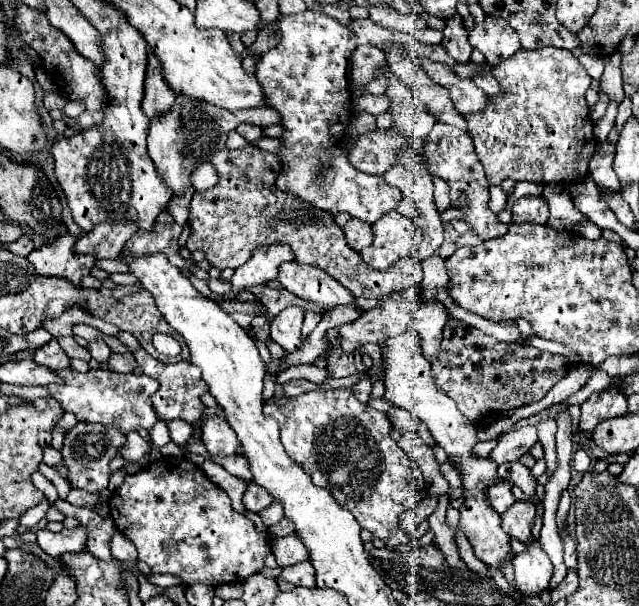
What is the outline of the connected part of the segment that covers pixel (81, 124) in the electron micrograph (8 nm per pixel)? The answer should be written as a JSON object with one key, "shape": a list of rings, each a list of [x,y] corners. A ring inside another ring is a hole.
{"shape":[[[85,110],[78,118],[71,119],[69,117],[63,116],[62,119],[64,118],[67,126],[78,128],[80,130],[87,130],[94,126],[92,114],[95,113]]]}

